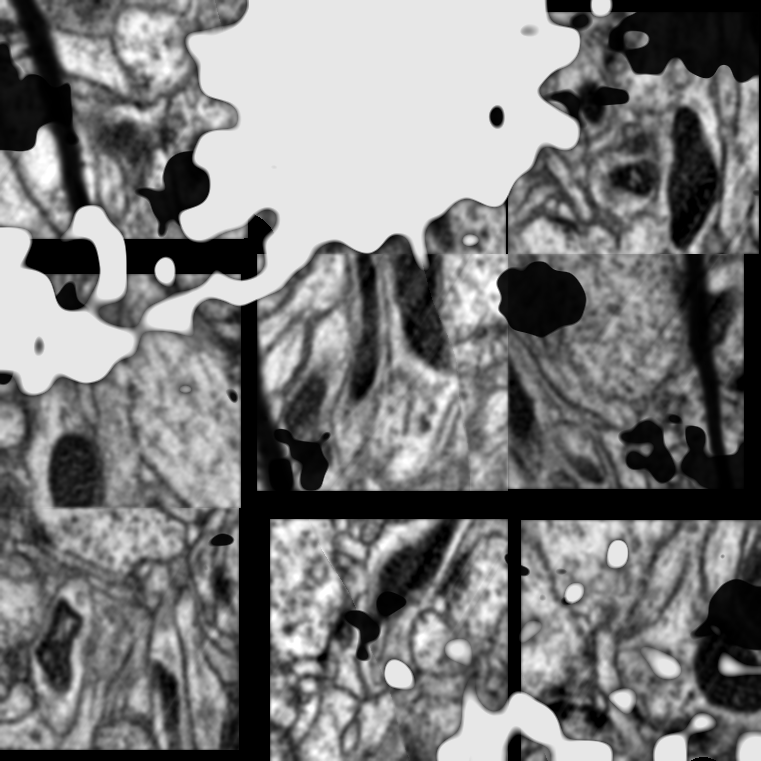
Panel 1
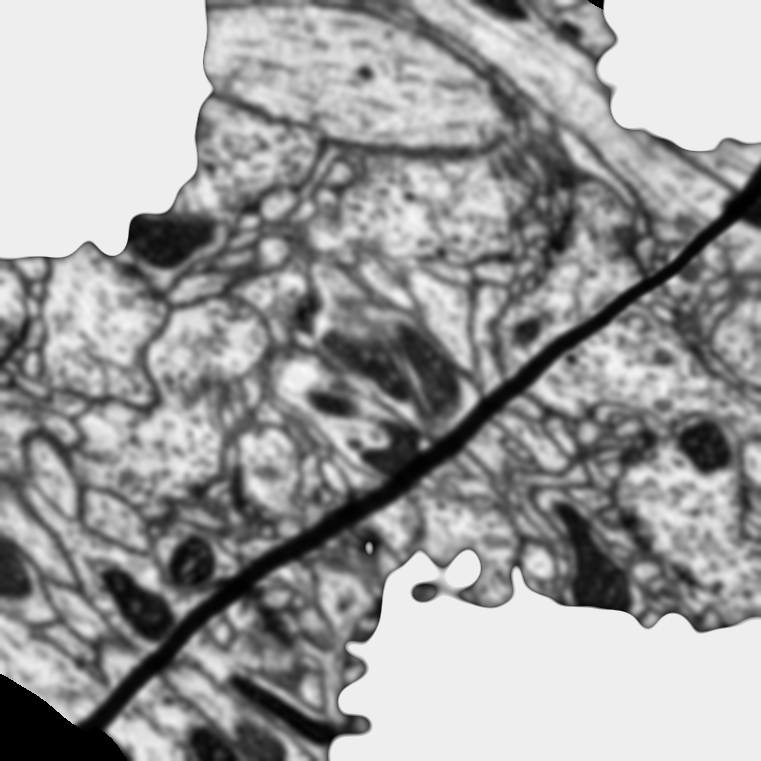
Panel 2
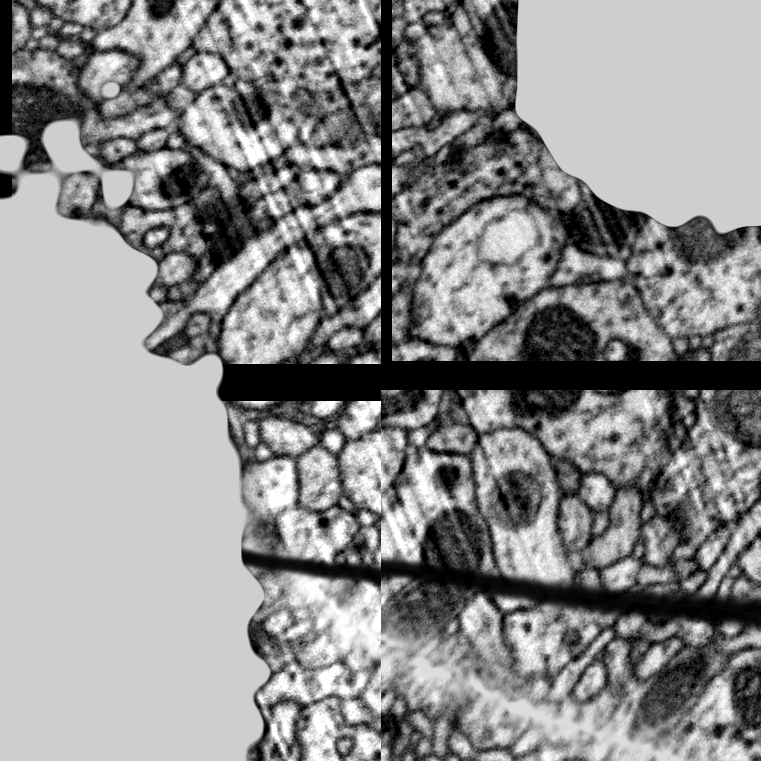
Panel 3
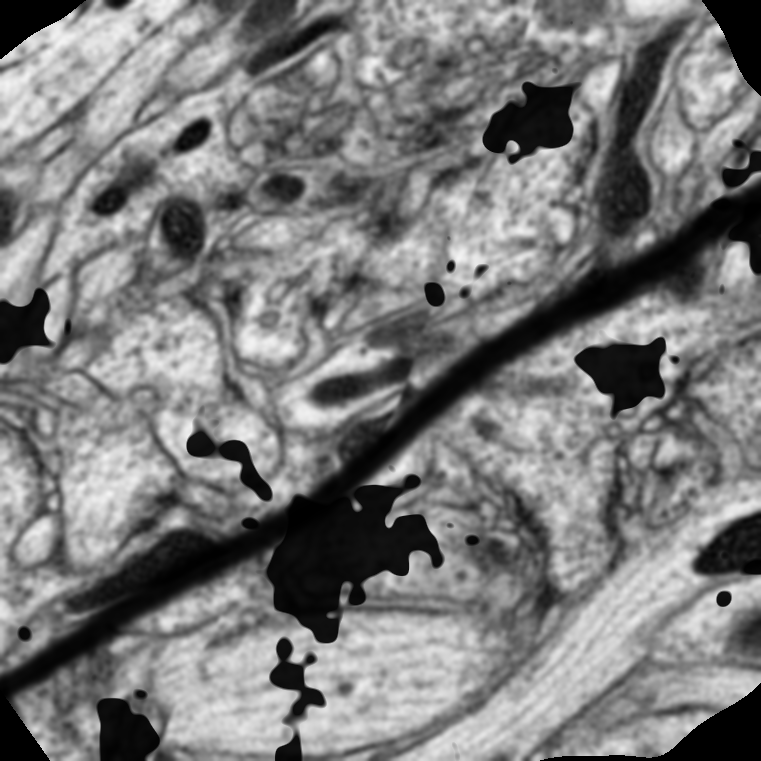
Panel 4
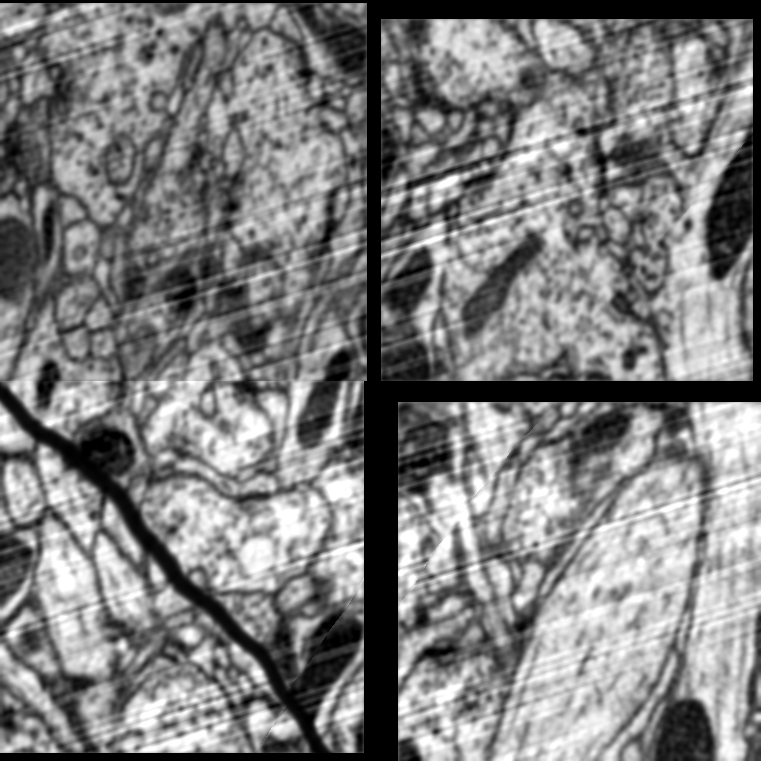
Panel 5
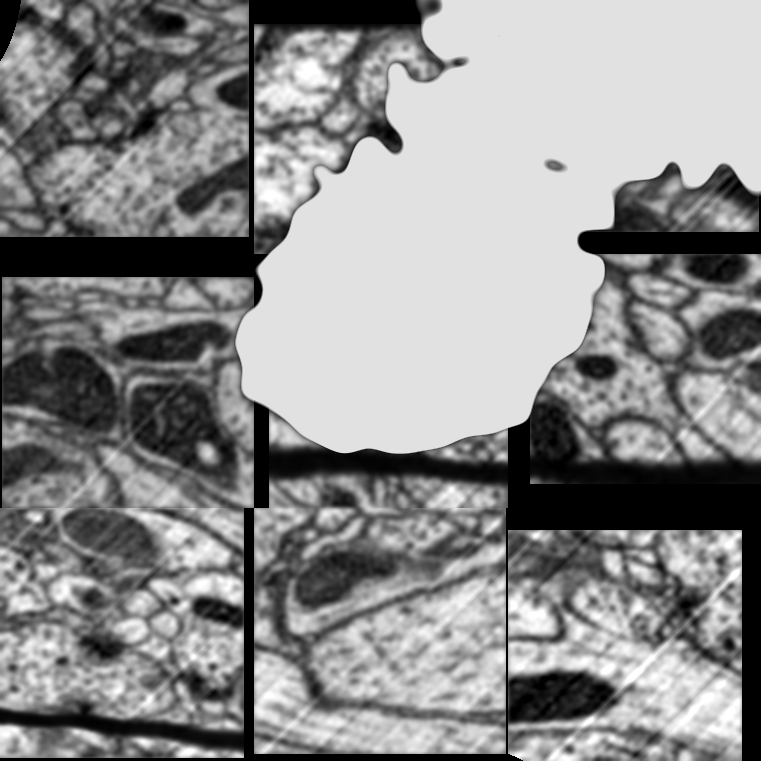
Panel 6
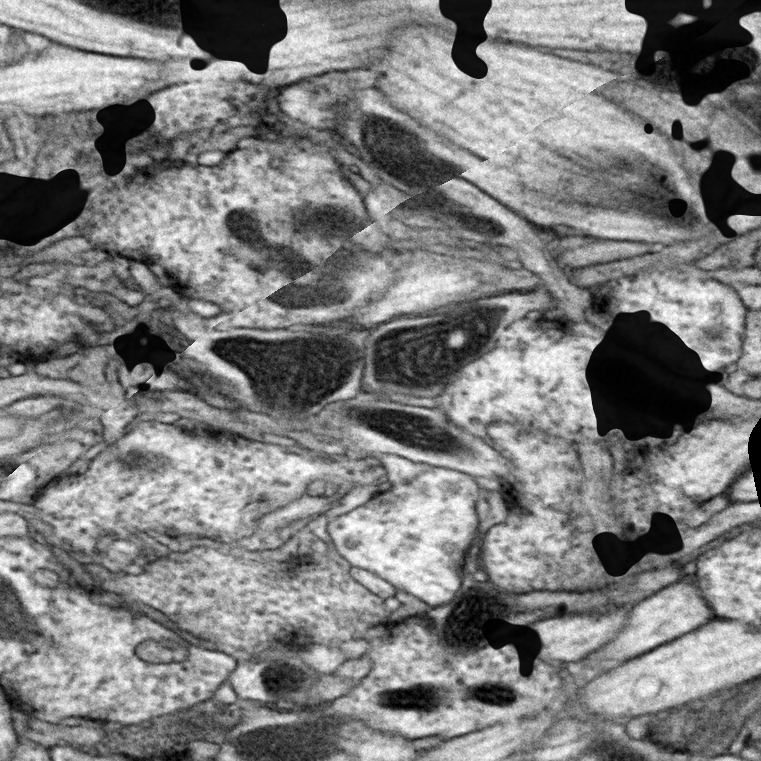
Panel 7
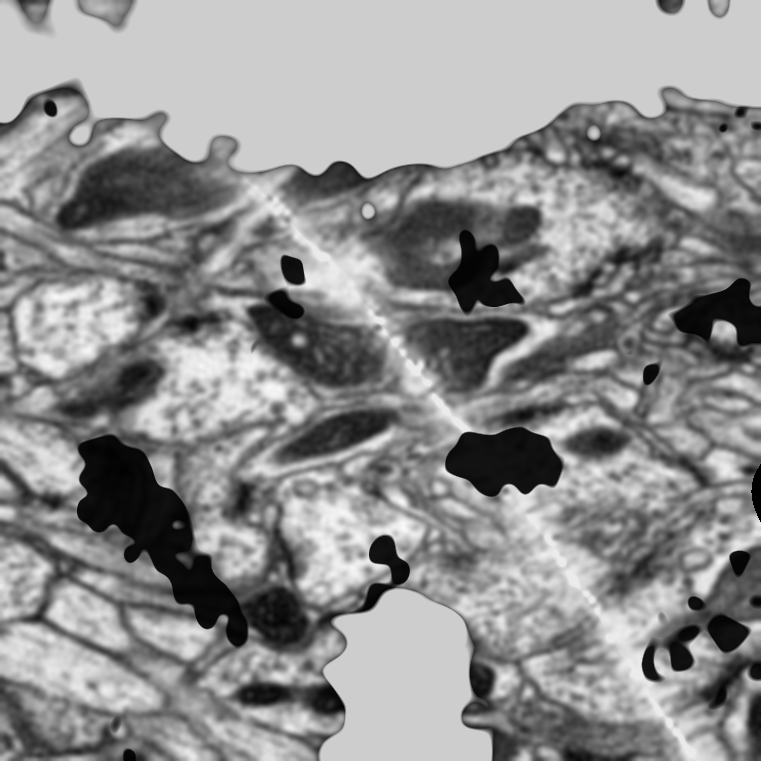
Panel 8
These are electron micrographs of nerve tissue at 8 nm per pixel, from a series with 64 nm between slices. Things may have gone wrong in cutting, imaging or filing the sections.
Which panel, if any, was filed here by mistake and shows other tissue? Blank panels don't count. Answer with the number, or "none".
3

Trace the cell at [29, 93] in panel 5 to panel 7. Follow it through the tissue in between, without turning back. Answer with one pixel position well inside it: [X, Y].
[50, 735]

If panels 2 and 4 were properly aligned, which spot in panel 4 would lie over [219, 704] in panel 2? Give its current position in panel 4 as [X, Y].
[233, 44]

